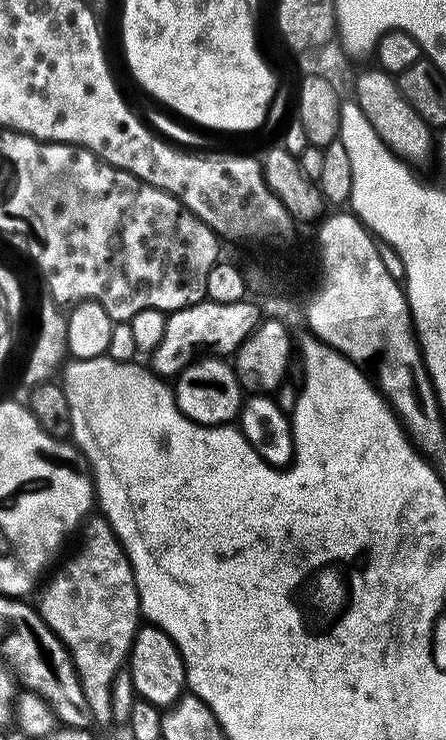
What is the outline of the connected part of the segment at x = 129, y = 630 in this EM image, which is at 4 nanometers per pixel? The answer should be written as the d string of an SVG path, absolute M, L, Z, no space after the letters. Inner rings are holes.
M103 518L89 519L83 529L84 541L80 549L57 570L51 573L52 581L43 585L44 593L40 596L38 609L41 617L49 624L50 630L64 642L69 654L78 662L78 671L82 690L85 691L86 701L89 703L97 721L111 721L111 684L120 668L125 667L128 653L132 650L132 643L136 631L142 626L140 611L140 595L134 578L132 563L128 560L126 550L120 545L116 532Z

